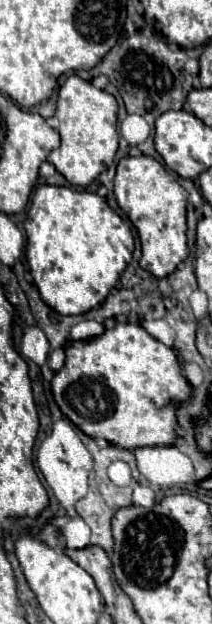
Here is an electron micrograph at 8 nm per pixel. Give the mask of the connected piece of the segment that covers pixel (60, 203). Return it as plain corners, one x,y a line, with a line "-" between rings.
42,185
32,195
32,207
28,211
28,219
24,221
24,229
26,261
30,265
30,273
40,291
40,297
46,305
50,305
50,309
62,315
82,315
100,305
132,261
134,237
130,222
124,221
116,211
112,211
110,205
96,193

